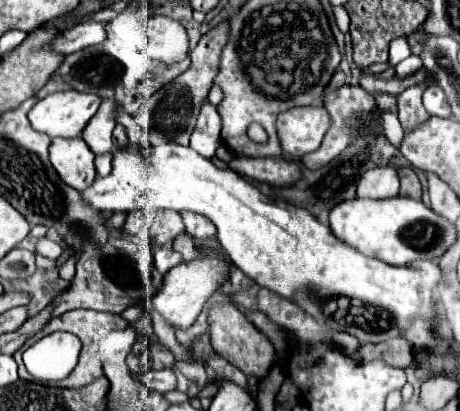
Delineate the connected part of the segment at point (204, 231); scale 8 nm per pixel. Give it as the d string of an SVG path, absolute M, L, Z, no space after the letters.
M182 213L182 221L186 227L186 233L190 233L196 239L210 239L216 235L216 229L206 217L198 217L196 213Z

